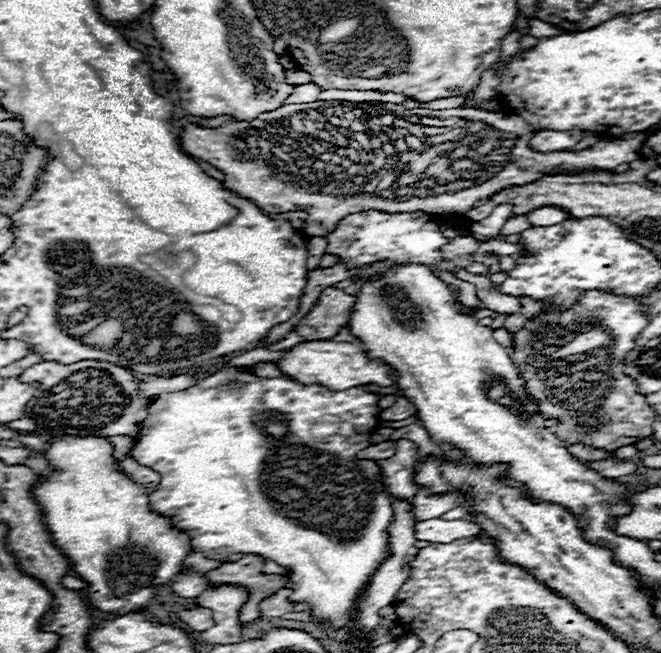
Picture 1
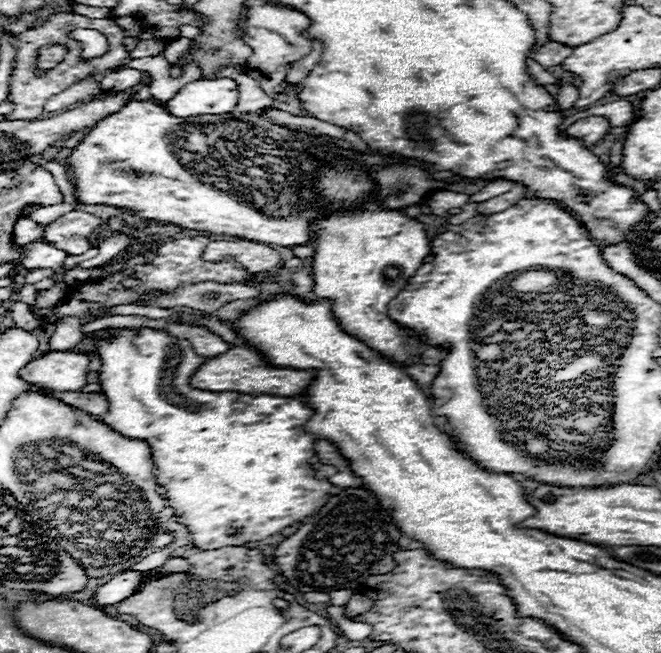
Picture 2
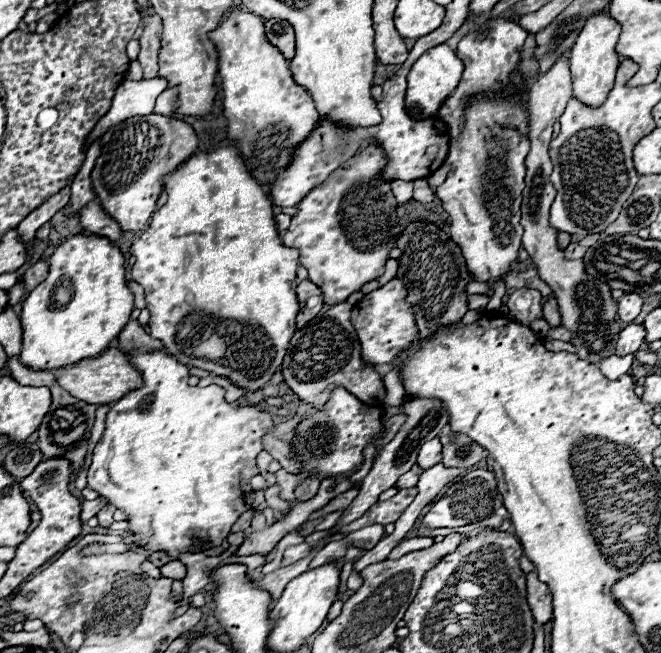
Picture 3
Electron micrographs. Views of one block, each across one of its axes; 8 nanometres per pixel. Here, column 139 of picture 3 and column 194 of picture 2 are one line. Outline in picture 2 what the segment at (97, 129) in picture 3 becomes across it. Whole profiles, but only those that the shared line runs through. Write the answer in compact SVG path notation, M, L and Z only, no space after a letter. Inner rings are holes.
M230 78L196 80L186 84L164 108L178 116L228 114L238 102L238 84Z

